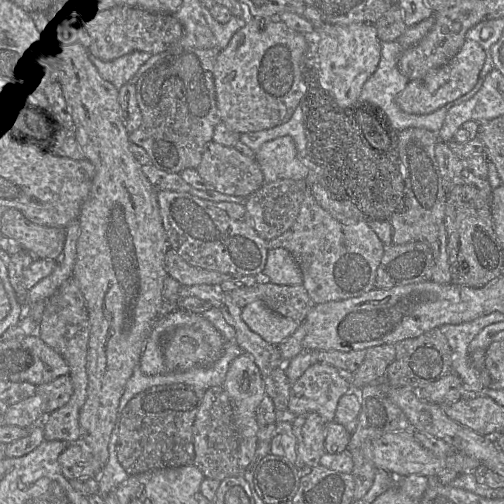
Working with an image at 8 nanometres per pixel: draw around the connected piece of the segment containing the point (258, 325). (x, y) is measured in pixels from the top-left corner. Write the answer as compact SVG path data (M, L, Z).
M256 299L242 308L241 316L253 332L274 346L278 346L291 336L300 325L291 318L274 312L260 299Z

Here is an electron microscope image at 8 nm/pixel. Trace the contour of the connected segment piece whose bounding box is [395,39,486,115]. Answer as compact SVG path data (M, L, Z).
M466 39L459 52L448 63L430 70L421 78L409 81L397 94L395 102L405 113L430 114L470 92L478 82L485 60L486 53L481 45L472 39Z

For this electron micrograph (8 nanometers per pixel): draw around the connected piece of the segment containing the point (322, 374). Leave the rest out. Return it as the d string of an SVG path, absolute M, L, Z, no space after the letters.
M315 363L291 384L288 417L317 413L328 424L334 420L339 399L352 390L352 375L326 363Z

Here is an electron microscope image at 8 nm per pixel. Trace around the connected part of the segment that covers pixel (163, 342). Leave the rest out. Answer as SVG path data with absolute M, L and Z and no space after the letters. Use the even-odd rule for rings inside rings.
M176 308L155 323L140 358L139 367L146 375L183 373L207 368L221 356L227 341L202 315Z

